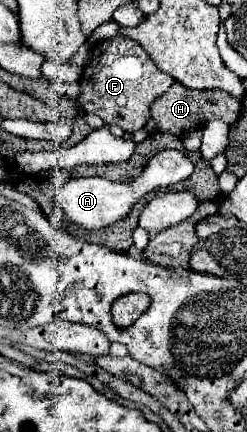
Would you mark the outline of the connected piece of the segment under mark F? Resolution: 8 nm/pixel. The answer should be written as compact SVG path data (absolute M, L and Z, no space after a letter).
M114 36L112 40L102 40L94 44L94 58L92 62L84 68L82 78L80 78L80 96L78 102L82 106L84 112L88 114L96 114L100 116L106 124L116 124L120 128L124 128L126 132L136 132L142 130L144 124L150 120L150 106L156 98L160 98L162 94L166 94L166 90L172 86L172 78L164 72L160 72L156 68L156 64L150 60L150 56L142 50L140 44L136 44L130 38L122 38L122 36Z

